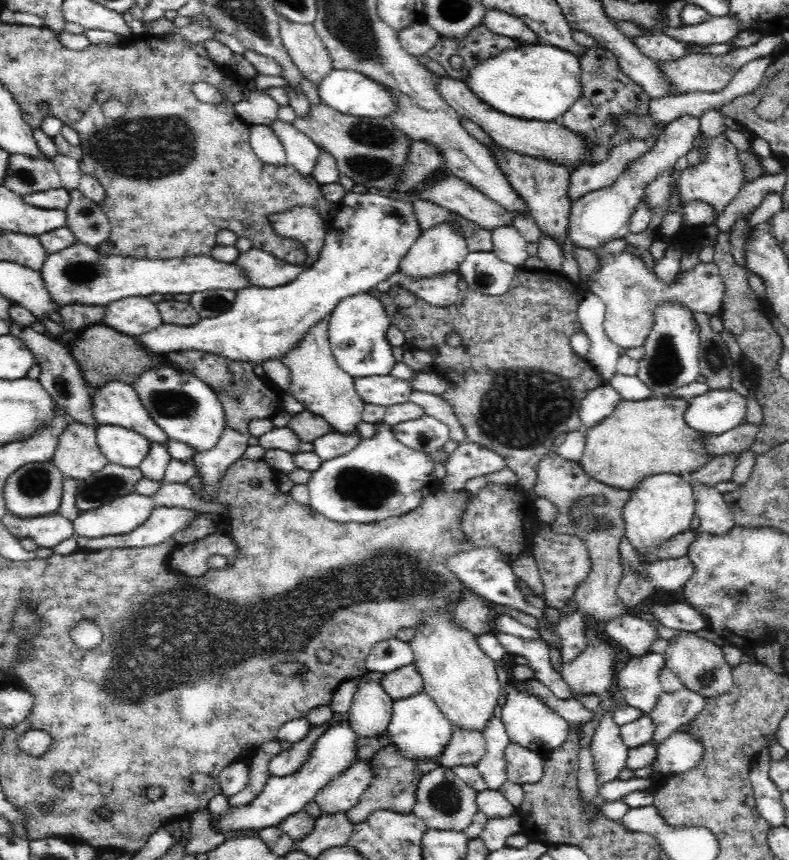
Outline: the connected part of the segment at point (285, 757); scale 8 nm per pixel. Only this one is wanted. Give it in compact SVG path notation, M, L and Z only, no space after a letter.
M337 713L332 722L312 727L312 730L304 740L295 742L293 745L282 749L274 758L270 758L269 771L272 776L290 776L294 774L302 762L306 760L312 744L325 732L334 722L342 721L344 716Z

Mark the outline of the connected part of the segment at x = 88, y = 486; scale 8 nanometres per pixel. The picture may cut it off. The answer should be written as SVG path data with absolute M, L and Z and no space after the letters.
M108 464L86 480L77 481L75 505L79 512L100 508L103 504L134 493L136 482L142 478L140 468Z

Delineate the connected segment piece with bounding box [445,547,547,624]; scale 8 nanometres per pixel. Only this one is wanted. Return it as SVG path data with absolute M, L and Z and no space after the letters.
M494 547L472 548L451 556L445 563L463 582L463 586L468 593L480 596L483 600L494 602L494 604L503 604L504 606L517 608L526 614L535 616L542 624L543 612L547 606L542 601L542 598L527 598L527 595L516 587L515 574L510 560L503 558L501 551L495 550Z

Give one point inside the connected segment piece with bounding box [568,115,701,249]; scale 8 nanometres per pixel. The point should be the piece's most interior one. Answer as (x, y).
(601, 216)

